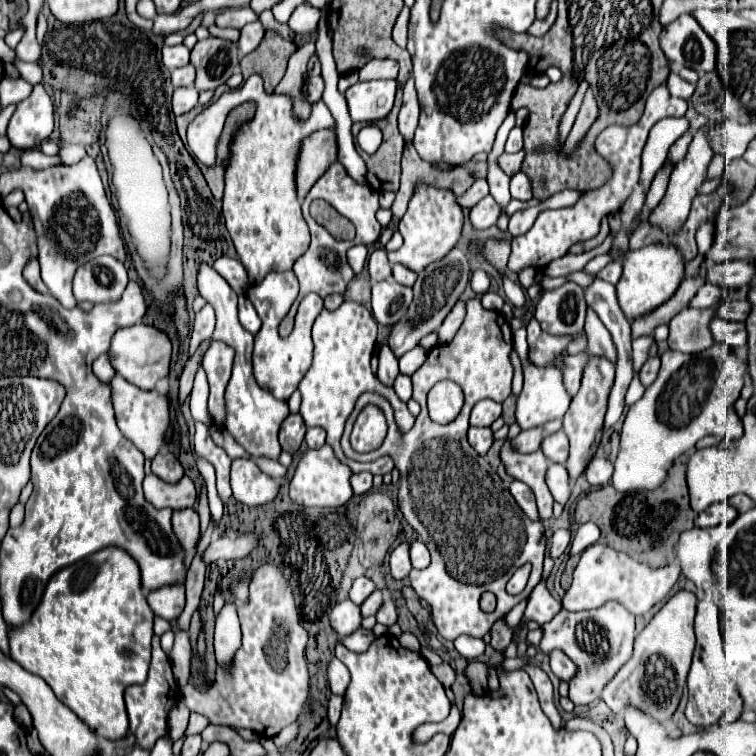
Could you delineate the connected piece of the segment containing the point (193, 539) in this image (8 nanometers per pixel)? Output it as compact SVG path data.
M193 508L177 510L177 512L173 512L171 524L173 524L173 532L175 532L181 548L191 550L199 540L199 516L197 516L197 512Z

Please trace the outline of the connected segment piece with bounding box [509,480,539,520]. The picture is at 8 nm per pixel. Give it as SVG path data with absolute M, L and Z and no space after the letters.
M513 480L509 486L515 502L521 506L521 510L531 518L531 520L539 520L537 518L537 506L535 506L535 496L531 492L531 488L519 480Z

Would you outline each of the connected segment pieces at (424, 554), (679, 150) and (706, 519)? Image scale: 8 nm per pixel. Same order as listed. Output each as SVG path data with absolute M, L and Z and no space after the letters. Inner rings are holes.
M419 540L409 542L409 556L411 556L411 566L413 568L425 568L431 562L427 546L423 542L419 542Z
M689 130L689 132L685 132L685 134L671 146L671 150L669 150L669 160L671 160L671 164L677 164L677 162L685 156L691 138L693 138L693 132Z
M717 502L717 504L711 504L707 510L703 510L701 514L697 514L695 526L707 528L707 526L717 526L717 524L723 524L723 522L731 522L735 518L737 518L737 510L729 502Z

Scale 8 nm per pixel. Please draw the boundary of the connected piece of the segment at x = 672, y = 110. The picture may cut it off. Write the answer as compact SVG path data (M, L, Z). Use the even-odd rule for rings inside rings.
M663 84L649 94L645 112L643 112L643 116L637 124L605 128L595 140L595 150L597 150L599 156L603 156L611 164L611 178L603 186L599 186L595 190L589 190L589 192L583 192L581 198L573 206L559 208L559 210L545 210L543 214L539 214L535 224L529 228L529 232L513 238L509 270L515 272L515 274L521 272L523 268L529 268L529 266L535 266L537 270L543 270L551 260L557 260L557 258L565 256L567 250L573 244L597 236L601 218L617 212L625 204L625 200L639 188L641 152L643 152L645 142L647 142L651 126L665 116L683 116L685 112L687 112L687 102L683 98L671 96L667 92L667 86Z

